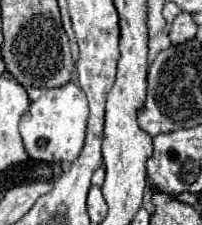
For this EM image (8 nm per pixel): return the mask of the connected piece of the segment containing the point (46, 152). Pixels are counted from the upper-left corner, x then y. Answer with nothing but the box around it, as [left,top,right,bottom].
[20,81,88,163]

